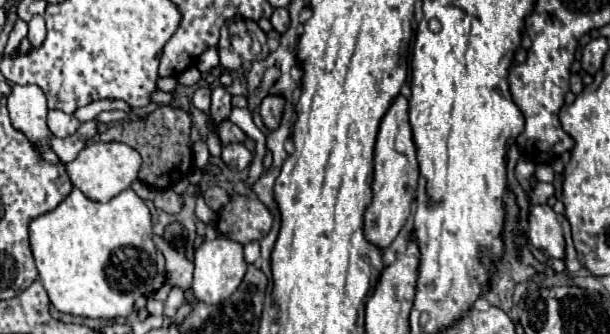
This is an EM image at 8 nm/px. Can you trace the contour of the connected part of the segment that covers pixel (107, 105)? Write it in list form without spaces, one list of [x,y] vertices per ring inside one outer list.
[[[97,100],[97,102],[91,102],[83,108],[77,108],[73,112],[73,116],[79,120],[79,122],[89,122],[89,120],[95,120],[95,116],[103,110],[125,110],[129,112],[131,108],[127,104],[123,104],[121,100]]]

